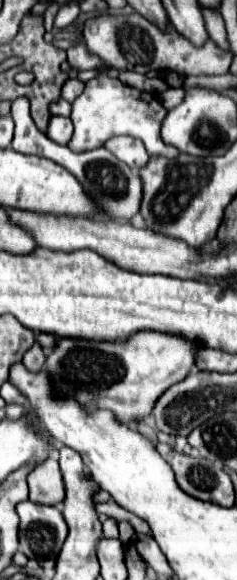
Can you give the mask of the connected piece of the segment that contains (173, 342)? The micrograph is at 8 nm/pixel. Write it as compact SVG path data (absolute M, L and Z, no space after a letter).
M155 330L135 332L125 342L97 342L97 340L83 340L83 338L61 338L57 342L55 350L47 354L45 370L51 374L55 388L63 396L77 398L87 410L97 410L97 408L111 410L119 422L135 424L137 420L145 418L153 410L157 398L169 386L181 382L189 374L189 370L195 364L193 358L195 358L197 350L201 350L199 342L193 344L193 340L189 340L181 334L155 332Z

